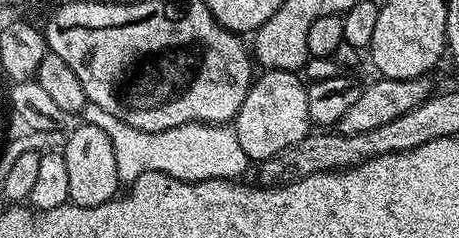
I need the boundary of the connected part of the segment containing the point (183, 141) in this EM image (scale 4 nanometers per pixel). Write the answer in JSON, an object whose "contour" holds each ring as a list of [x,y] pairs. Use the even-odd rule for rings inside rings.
{"contour":[[[87,103],[82,113],[83,123],[106,130],[114,145],[121,185],[131,186],[142,174],[157,172],[193,184],[203,180],[236,180],[240,172],[242,153],[238,146],[235,127],[228,124],[183,124],[161,132],[139,132],[134,126],[114,118],[102,106]]]}

